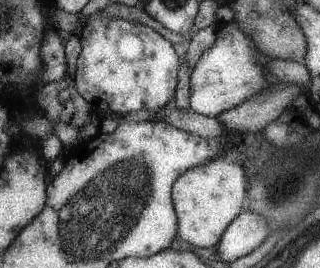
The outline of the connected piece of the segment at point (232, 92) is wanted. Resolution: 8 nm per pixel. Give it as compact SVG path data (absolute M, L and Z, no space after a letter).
M235 20L219 24L215 40L211 48L207 48L201 53L189 77L189 109L209 118L215 118L217 114L232 109L249 98L255 98L257 94L263 94L272 77L267 73L269 58L265 54L261 54L261 50Z

